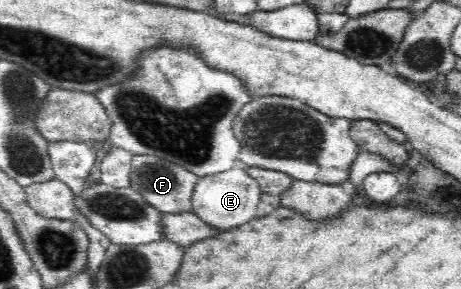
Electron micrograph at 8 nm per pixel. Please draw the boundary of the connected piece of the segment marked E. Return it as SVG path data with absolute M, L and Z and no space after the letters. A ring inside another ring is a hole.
M237 163L226 172L198 178L192 193L191 213L215 231L231 231L258 217L261 195L262 191L256 179L248 176L243 164Z

